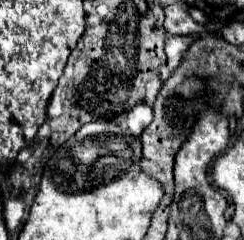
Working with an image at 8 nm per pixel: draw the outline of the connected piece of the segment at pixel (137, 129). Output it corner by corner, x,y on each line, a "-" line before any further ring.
145,102
135,104
129,110
129,114
127,114
127,124
129,124
131,134
139,136
147,128
147,124
151,122
151,118
153,118
153,108
149,104
145,104

